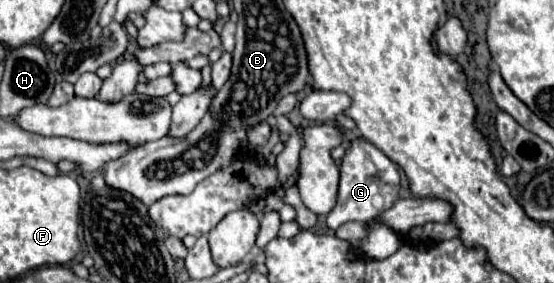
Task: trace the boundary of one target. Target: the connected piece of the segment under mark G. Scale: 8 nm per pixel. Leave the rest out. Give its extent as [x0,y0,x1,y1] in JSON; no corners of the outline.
[326,137,400,229]

